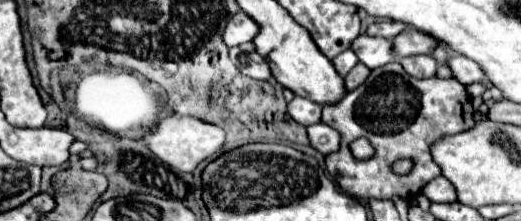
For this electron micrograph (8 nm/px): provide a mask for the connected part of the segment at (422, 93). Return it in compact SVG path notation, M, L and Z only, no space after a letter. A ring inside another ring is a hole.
M398 62L374 68L370 78L348 92L338 104L324 106L322 122L340 132L340 150L326 156L326 168L338 186L360 200L388 200L392 196L408 196L422 192L422 188L442 174L434 164L430 144L442 136L458 134L474 126L472 102L466 96L464 86L454 78L412 78ZM356 138L366 138L374 146L374 156L368 160L356 160L350 152L350 144ZM396 160L412 160L414 166L408 174L396 174L392 164Z

